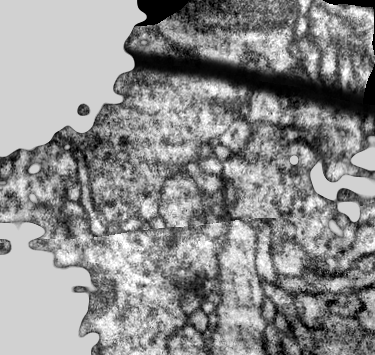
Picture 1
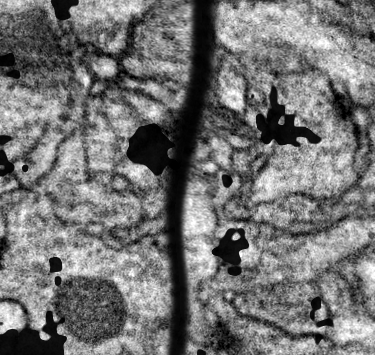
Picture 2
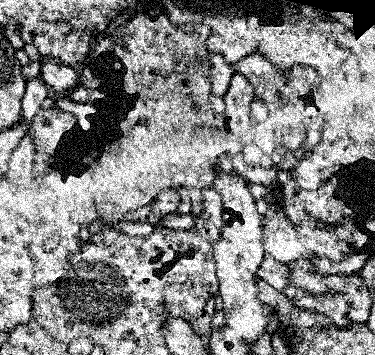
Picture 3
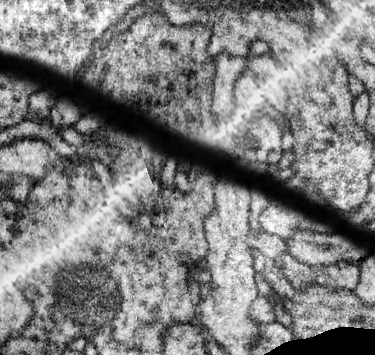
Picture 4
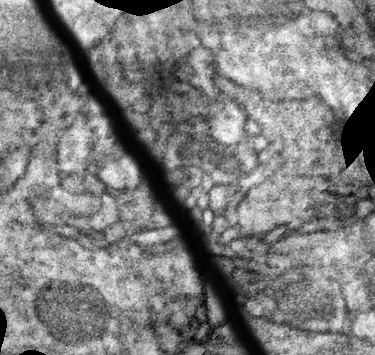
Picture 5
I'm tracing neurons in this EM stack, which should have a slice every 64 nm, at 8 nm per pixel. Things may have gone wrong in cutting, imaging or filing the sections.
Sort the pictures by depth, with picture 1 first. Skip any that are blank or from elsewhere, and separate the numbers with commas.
1, 4, 3, 2, 5

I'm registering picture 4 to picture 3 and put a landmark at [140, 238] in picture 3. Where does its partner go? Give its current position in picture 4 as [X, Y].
[137, 233]

